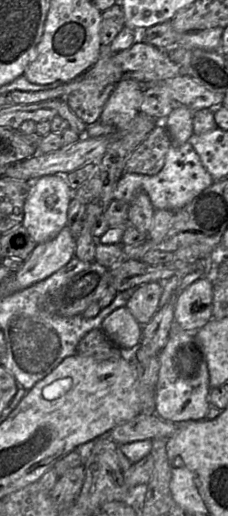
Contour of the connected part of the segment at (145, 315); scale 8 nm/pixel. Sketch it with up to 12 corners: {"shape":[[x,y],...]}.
{"shape":[[161,282],[137,287],[126,306],[140,325],[159,310]]}

